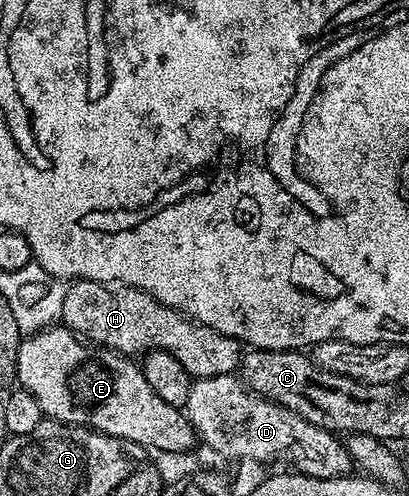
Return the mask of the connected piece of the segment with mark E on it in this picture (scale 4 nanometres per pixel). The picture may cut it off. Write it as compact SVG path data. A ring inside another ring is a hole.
M49 327L21 340L16 352L16 381L19 388L34 395L45 418L61 421L63 425L84 425L99 433L117 437L119 441L129 442L133 446L145 445L160 453L184 453L192 444L197 444L196 431L187 416L177 406L154 395L150 383L146 383L140 374L139 364L131 356L89 343L67 327Z

